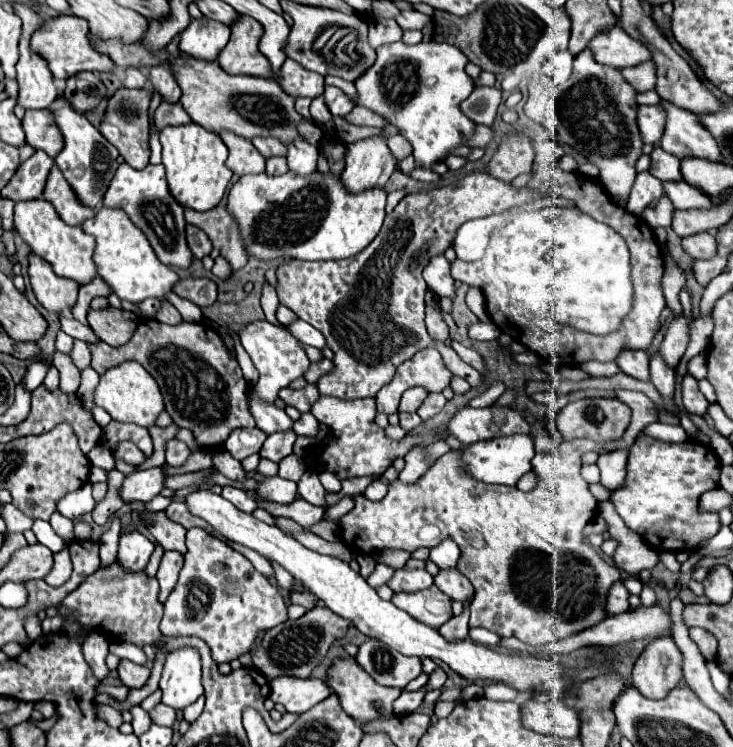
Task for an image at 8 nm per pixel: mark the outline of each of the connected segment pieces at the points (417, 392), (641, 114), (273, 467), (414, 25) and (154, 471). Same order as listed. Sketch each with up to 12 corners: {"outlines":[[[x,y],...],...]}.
{"outlines":[[[410,388],[400,400],[400,412],[416,412],[424,402],[424,388]],[[638,106],[636,122],[644,144],[660,142],[664,112]],[[262,458],[256,471],[266,477],[278,474],[278,464]],[[406,10],[396,16],[396,22],[402,30],[422,30],[430,18]],[[162,468],[138,470],[124,478],[124,504],[150,502],[162,492]]]}

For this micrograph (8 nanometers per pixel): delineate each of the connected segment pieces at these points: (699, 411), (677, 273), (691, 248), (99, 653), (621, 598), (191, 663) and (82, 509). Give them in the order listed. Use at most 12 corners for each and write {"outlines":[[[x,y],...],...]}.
{"outlines":[[[692,376],[682,382],[682,404],[690,414],[704,416],[710,402]],[[666,260],[664,296],[674,312],[680,316],[682,304],[678,300],[684,288],[684,272]],[[708,232],[682,238],[692,258],[706,260],[716,254],[716,240]],[[96,630],[82,642],[84,658],[94,676],[104,680],[110,674],[104,662],[108,644]],[[618,580],[606,596],[606,614],[630,608],[628,590]],[[194,648],[166,656],[158,686],[178,712],[204,694]],[[92,483],[64,496],[56,511],[70,520],[80,520],[96,502]]]}

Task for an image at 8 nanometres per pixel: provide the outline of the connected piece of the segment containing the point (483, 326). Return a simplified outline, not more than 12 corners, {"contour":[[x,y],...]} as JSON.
{"contour":[[492,322],[470,326],[472,340],[496,340],[502,332]]}

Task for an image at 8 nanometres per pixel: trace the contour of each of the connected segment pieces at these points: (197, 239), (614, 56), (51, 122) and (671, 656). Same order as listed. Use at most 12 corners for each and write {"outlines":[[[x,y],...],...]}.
{"outlines":[[[188,224],[186,238],[194,258],[212,252],[212,242],[200,228]],[[620,26],[590,40],[598,64],[618,70],[650,60]],[[28,110],[26,142],[56,158],[64,136],[50,110]],[[672,636],[652,640],[638,658],[634,688],[662,700],[682,680]]]}

